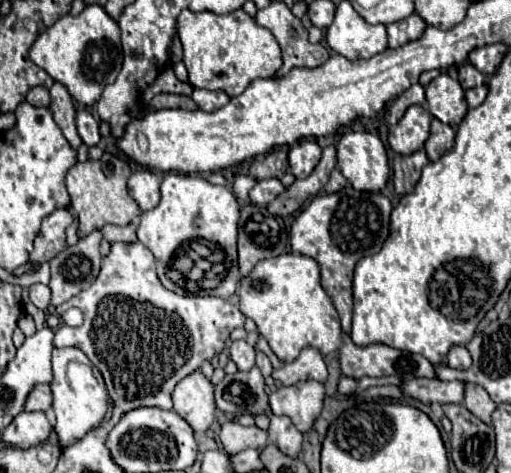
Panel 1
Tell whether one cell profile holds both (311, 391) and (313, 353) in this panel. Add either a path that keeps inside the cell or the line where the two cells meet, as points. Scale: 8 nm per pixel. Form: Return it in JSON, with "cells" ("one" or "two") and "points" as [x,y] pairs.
{"cells":"two","points":[[277,386],[292,386],[293,384],[297,384],[297,382],[305,380],[316,380],[317,382],[324,383]]}

